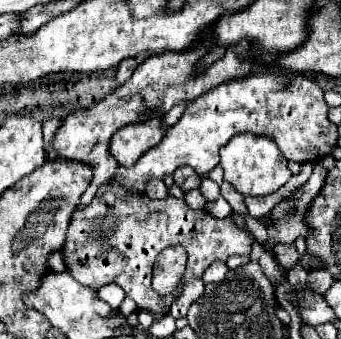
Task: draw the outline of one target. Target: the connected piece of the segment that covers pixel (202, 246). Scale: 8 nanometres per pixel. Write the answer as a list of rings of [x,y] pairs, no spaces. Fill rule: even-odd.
[[[116,182],[102,184],[98,194],[104,196],[96,196],[88,206],[74,210],[66,242],[62,246],[62,260],[78,282],[92,288],[114,282],[138,304],[138,308],[146,304],[142,310],[148,310],[150,314],[166,314],[172,298],[180,294],[178,288],[172,296],[160,296],[152,288],[152,264],[166,246],[180,244],[186,248],[186,280],[202,278],[204,270],[216,260],[226,262],[234,254],[250,254],[252,236],[240,230],[232,216],[220,220],[206,210],[188,208],[186,202],[178,198],[148,200],[144,194],[130,196],[130,190]]]

